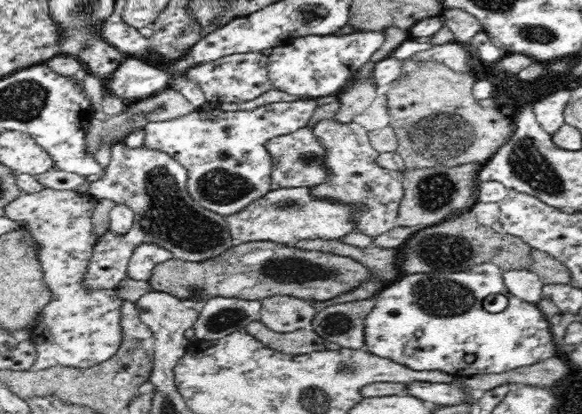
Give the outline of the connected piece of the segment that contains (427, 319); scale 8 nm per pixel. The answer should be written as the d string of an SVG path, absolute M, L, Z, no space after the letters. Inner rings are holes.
M492 262L478 264L460 272L432 274L404 274L386 285L375 299L372 311L365 317L365 344L370 353L391 359L414 371L442 371L451 378L472 377L480 374L498 374L504 371L534 365L556 357L560 349L553 339L546 316L533 303L512 295L502 278L502 268ZM502 293L508 298L507 307L491 313L482 306L488 295Z

